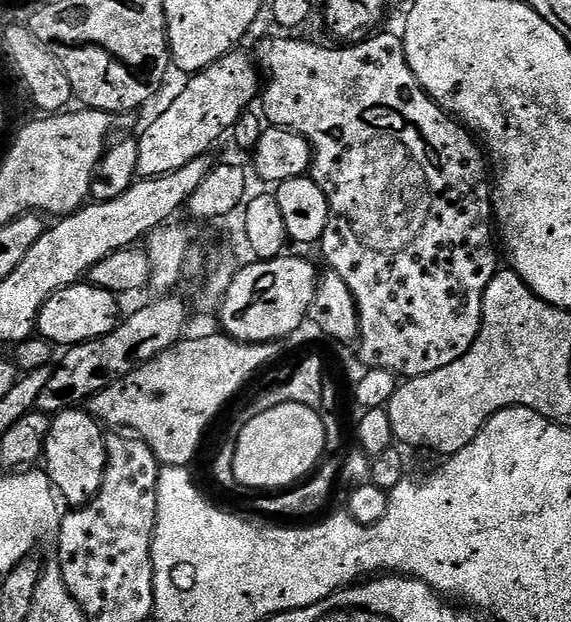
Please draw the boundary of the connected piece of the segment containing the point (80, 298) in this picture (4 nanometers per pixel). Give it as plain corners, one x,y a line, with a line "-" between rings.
88,282
69,284
66,288
60,288
47,302
43,302
40,312
37,314
36,331
40,339
48,340
54,346
60,346
68,350
75,344
91,342
111,334
117,329
121,308
117,305
118,297
114,293
103,290
99,286

